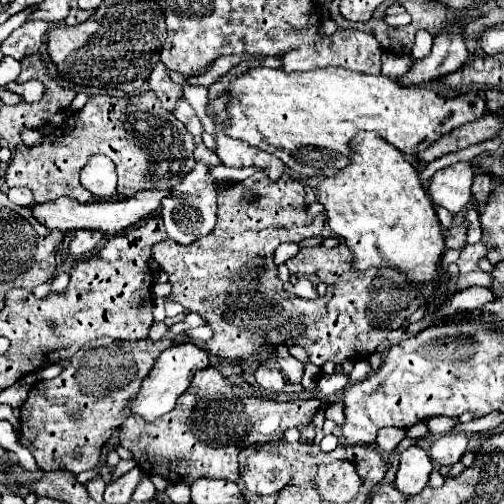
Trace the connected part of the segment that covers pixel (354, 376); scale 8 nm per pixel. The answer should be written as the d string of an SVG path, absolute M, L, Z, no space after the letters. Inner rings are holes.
M357 360L350 374L349 382L351 384L360 382L372 373L367 360Z

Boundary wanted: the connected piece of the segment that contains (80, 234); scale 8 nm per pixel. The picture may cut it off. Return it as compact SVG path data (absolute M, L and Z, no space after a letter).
M78 230L70 242L70 254L74 258L80 258L94 250L102 238L104 234L100 230Z

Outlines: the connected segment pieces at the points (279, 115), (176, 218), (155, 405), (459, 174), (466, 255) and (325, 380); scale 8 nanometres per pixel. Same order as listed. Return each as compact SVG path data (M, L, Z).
M266 66L248 70L246 74L234 78L222 96L228 96L226 112L230 116L230 126L224 134L234 140L244 140L250 146L278 156L290 170L302 176L326 176L332 170L340 170L350 160L348 142L354 134L362 130L380 132L386 142L396 146L408 156L416 156L434 144L440 136L448 134L456 126L472 122L486 112L486 102L478 94L464 94L456 98L438 96L426 88L402 88L388 76L368 76L362 72L352 72L346 68L316 68L310 72L284 72Z
M196 162L194 170L190 174L186 174L178 186L172 188L170 194L182 194L182 196L166 196L162 200L162 218L164 218L164 226L166 232L172 240L176 240L178 244L186 246L194 240L198 240L200 236L210 234L210 230L216 224L216 186L218 182L208 174L210 166L206 166L204 162Z
M186 342L186 344L174 344L172 348L166 348L158 356L152 372L146 376L146 382L142 384L142 390L140 390L138 398L134 398L134 402L130 404L132 414L142 416L144 420L154 420L154 418L170 412L174 408L174 404L176 404L176 398L182 394L182 390L188 388L192 376L198 370L206 368L208 364L210 364L208 352L202 350L202 348L198 348L196 344Z
M456 162L444 170L438 170L430 180L430 196L436 204L444 206L448 212L458 214L466 208L468 200L472 198L472 162Z
M478 242L478 244L474 244L474 246L468 244L468 246L462 250L460 258L456 260L456 264L458 264L458 268L460 268L460 274L468 274L468 272L478 270L478 260L480 260L482 256L486 256L486 246L484 246L482 242Z
M322 372L320 378L318 378L318 388L326 396L334 396L334 394L342 392L346 386L348 386L348 374L332 374L332 376L328 376L328 374Z

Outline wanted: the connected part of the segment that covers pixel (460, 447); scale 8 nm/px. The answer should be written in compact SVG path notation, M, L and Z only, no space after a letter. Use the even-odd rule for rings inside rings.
M444 434L436 438L430 446L430 458L440 466L454 466L460 462L468 446L466 434Z

